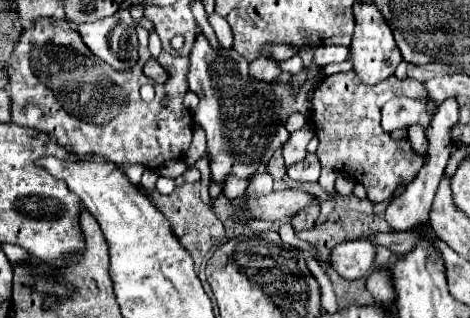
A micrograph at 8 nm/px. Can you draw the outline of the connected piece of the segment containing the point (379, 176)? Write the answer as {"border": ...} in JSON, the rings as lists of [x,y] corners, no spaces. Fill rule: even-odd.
{"border":[[[355,71],[335,73],[325,77],[313,91],[311,99],[311,123],[315,127],[315,137],[319,139],[317,157],[321,167],[333,169],[337,173],[347,173],[355,181],[365,185],[367,199],[371,203],[381,203],[391,197],[399,183],[411,183],[419,169],[423,167],[423,157],[413,151],[409,139],[395,141],[381,127],[381,107],[393,97],[415,97],[421,99],[427,89],[421,81],[411,77],[397,79],[389,75],[375,87],[363,85]]]}

